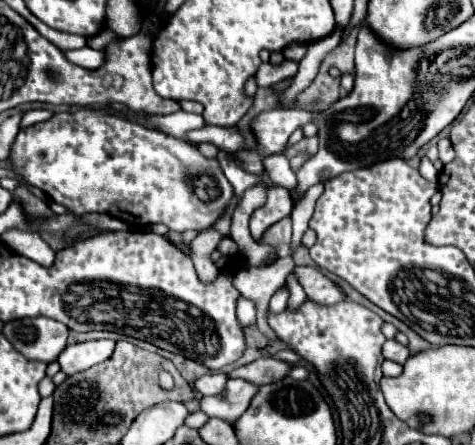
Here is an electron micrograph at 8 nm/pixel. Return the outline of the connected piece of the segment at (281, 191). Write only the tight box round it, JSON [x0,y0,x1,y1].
[249,187,293,239]

